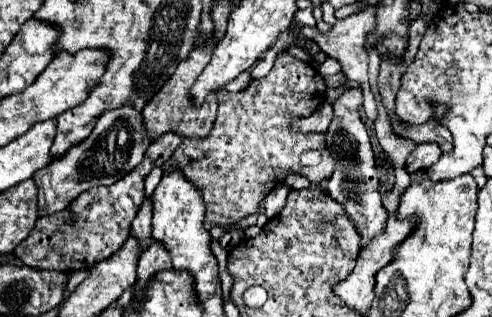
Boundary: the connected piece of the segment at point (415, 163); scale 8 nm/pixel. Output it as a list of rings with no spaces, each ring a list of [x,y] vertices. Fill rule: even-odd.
[[[425,142],[425,144],[419,144],[407,158],[405,162],[405,170],[409,174],[413,172],[419,172],[419,170],[427,170],[433,162],[437,162],[441,156],[441,148],[433,142]]]

